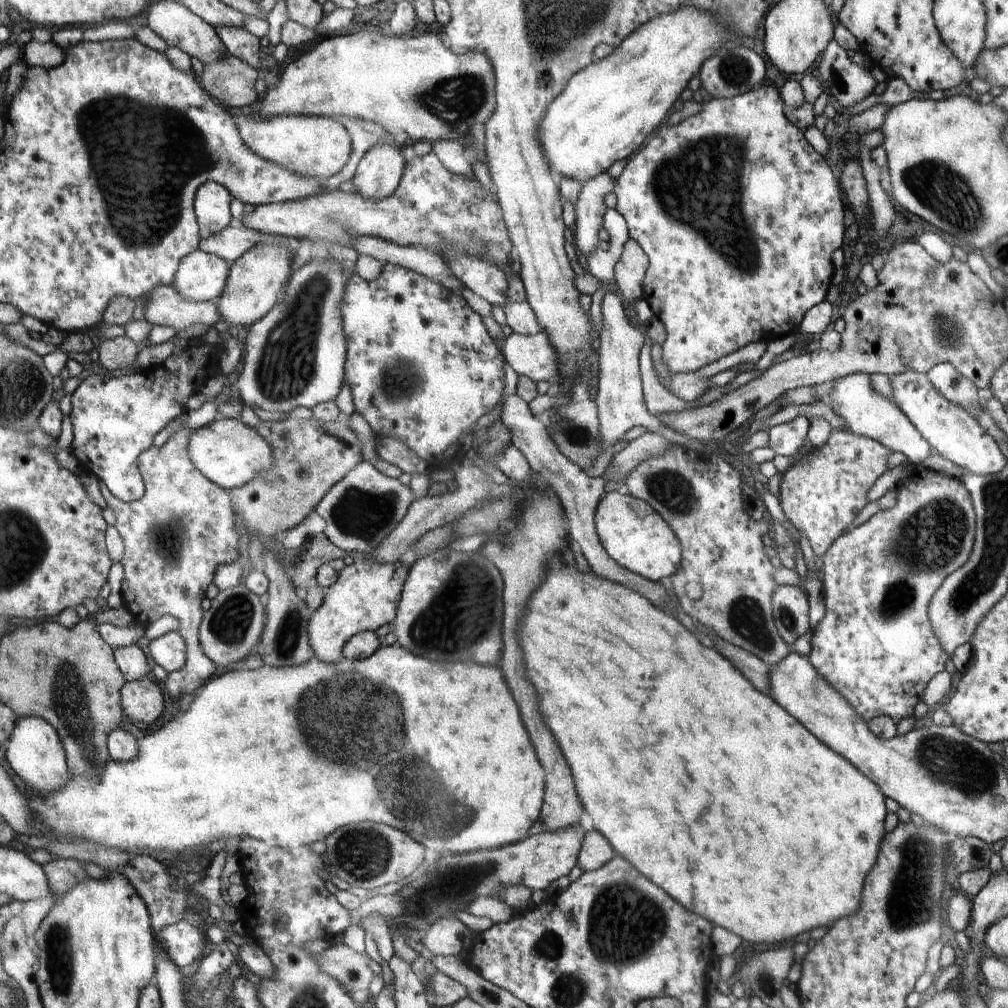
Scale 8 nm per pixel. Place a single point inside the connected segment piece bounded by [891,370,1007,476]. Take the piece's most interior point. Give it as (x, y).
(951, 431)

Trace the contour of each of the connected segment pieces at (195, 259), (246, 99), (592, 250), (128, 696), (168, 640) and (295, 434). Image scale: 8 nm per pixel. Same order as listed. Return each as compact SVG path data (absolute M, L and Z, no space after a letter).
M200 248L184 258L176 276L176 290L190 302L218 301L227 289L232 263Z
M228 54L222 62L205 66L201 81L218 101L231 109L245 111L250 110L250 104L254 104L258 98L254 90L256 78L258 70L255 67Z
M604 173L582 184L574 204L576 229L573 236L576 239L575 246L584 258L603 251L598 232L603 227L603 217L608 209L604 198L615 189L615 182L616 179L612 179L610 174Z
M152 678L127 682L123 688L123 707L133 722L154 724L166 710L162 686Z
M170 631L150 644L156 663L169 673L182 670L190 662L187 639L180 631Z
M290 415L282 420L262 420L255 429L275 448L275 464L246 486L232 489L231 496L236 514L240 514L239 520L244 522L248 534L256 532L263 540L275 535L284 536L290 528L296 528L312 510L318 508L332 486L342 481L363 460L362 440L342 421L322 422L314 417L304 420Z

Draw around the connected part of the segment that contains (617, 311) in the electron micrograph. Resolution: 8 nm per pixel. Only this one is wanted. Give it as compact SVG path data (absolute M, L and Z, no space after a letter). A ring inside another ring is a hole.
M606 292L602 299L602 330L597 332L599 360L596 364L596 394L593 399L598 408L600 440L606 449L614 446L634 426L646 428L651 433L673 439L670 428L665 427L660 417L651 415L644 404L643 388L639 373L639 354L645 336L632 326L626 314L628 305L615 292Z

